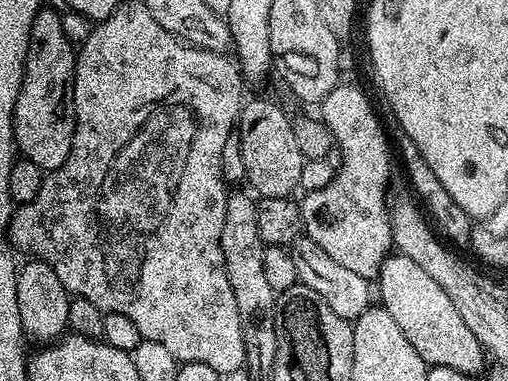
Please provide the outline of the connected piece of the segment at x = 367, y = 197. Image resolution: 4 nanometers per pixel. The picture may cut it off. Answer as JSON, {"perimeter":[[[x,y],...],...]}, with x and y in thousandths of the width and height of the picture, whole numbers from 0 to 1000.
{"perimeter":[[[665,220],[628,273],[628,307],[652,346],[667,404],[671,394],[671,436],[667,425],[644,493],[591,512],[593,591],[598,622],[620,630],[644,672],[705,724],[734,735],[776,654],[774,591],[758,509],[770,375],[724,252],[703,226],[679,223]]]}

